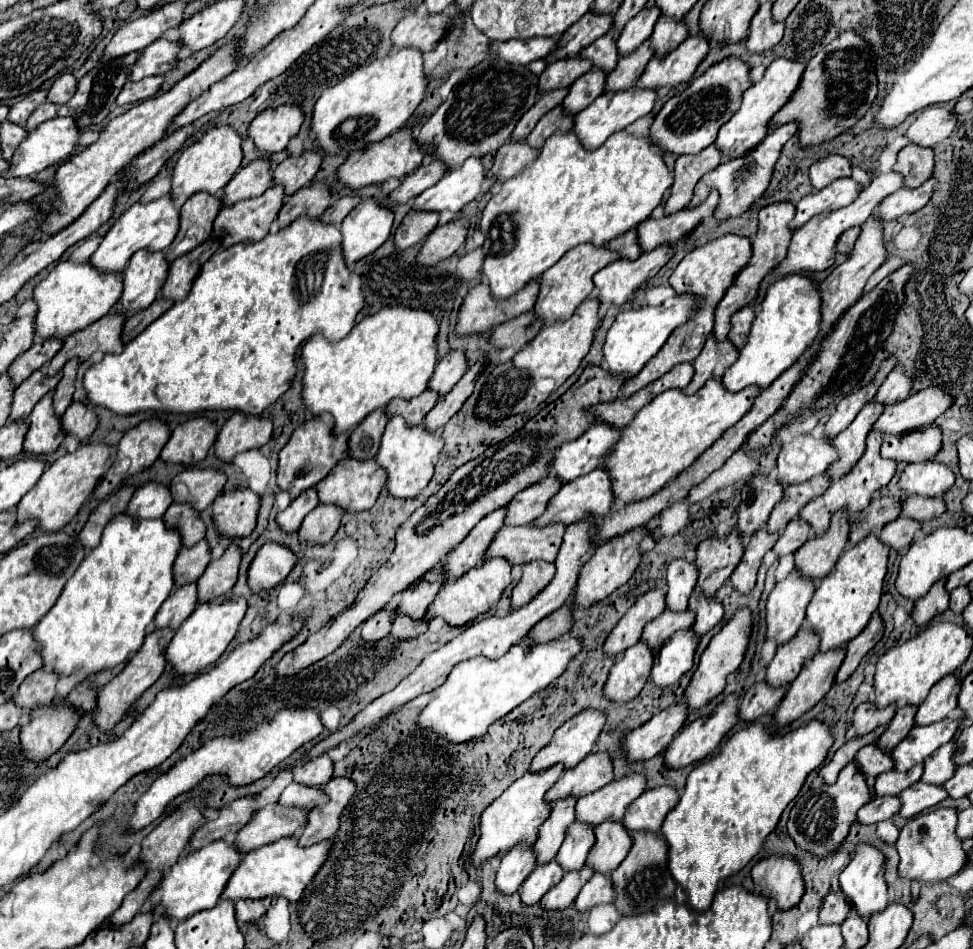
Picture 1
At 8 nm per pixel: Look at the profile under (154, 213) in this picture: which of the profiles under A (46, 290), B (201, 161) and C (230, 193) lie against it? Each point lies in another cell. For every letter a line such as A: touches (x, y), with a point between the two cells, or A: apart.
A: touches (100, 272)
B: touches (173, 199)
C: apart

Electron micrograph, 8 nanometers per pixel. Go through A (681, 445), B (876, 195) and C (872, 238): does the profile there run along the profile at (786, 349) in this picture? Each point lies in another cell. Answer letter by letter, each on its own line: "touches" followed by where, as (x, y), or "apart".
A: touches (738, 390)
B: touches (796, 272)
C: touches (820, 308)

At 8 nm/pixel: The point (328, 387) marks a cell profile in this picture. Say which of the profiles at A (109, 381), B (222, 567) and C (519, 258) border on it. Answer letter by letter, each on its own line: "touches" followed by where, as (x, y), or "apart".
A: touches (324, 337)
B: apart
C: apart

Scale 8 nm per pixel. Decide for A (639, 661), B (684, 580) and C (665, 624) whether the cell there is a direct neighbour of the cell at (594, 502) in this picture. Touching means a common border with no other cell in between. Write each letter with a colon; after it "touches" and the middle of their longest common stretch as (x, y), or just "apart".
A: apart
B: apart
C: apart

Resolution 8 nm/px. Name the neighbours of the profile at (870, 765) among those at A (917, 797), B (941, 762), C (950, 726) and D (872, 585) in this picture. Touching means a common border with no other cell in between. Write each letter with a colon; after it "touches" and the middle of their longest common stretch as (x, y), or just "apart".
A: apart
B: apart
C: touches (891, 760)
D: apart

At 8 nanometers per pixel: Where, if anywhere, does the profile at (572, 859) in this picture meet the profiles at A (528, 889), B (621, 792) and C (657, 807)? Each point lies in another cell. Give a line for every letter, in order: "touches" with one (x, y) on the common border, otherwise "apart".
A: touches (559, 865)
B: touches (585, 824)
C: apart

